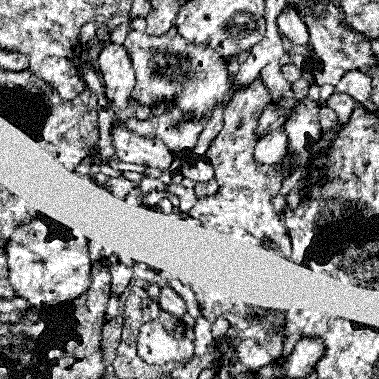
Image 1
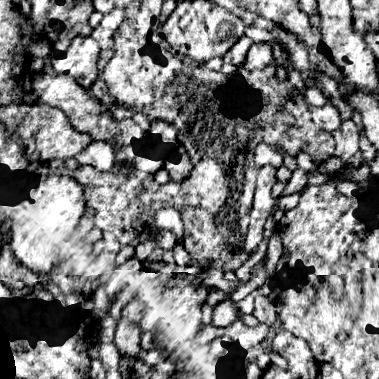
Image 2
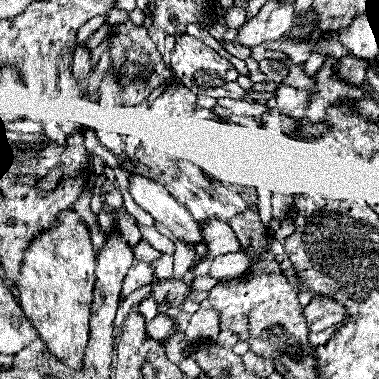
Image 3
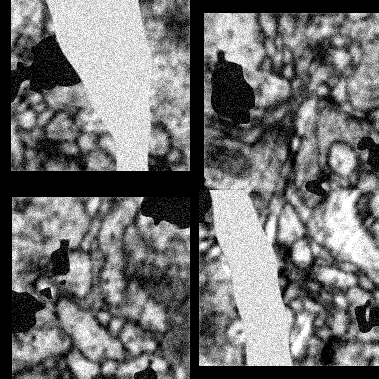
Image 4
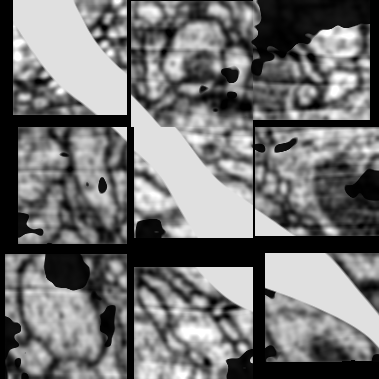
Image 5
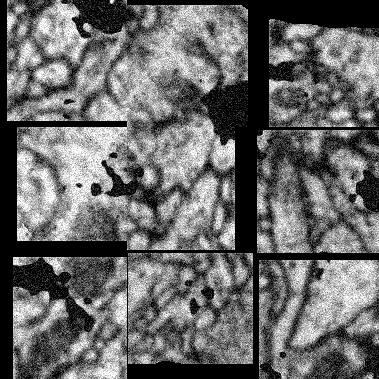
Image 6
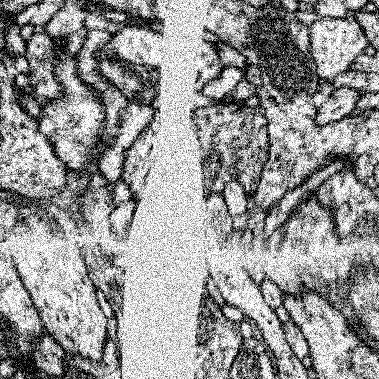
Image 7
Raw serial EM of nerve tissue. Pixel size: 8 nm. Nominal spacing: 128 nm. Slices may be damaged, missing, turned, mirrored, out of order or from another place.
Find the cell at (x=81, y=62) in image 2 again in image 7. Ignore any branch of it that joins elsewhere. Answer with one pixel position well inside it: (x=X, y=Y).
(x=211, y=219)

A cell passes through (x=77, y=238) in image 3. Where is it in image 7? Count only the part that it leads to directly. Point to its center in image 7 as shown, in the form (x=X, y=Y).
(x=54, y=265)

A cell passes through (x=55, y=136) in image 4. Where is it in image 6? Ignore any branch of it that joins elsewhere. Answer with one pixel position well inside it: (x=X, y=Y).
(x=109, y=328)

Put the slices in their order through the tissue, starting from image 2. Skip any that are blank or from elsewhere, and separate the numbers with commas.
2, 4, 1, 3, 6, 5, 7

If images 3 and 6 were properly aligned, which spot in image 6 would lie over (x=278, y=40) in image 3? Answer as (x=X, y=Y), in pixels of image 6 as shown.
(x=109, y=45)

